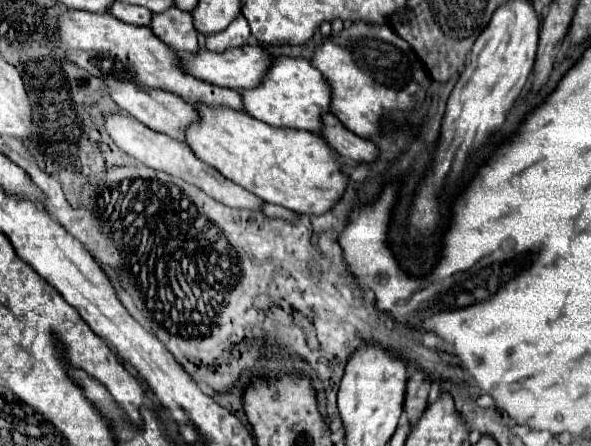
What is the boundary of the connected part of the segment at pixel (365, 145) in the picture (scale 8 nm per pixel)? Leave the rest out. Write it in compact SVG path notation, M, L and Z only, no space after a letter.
M324 114L322 136L326 142L344 158L352 158L354 162L374 162L378 160L378 148L374 142L352 134L334 114Z

